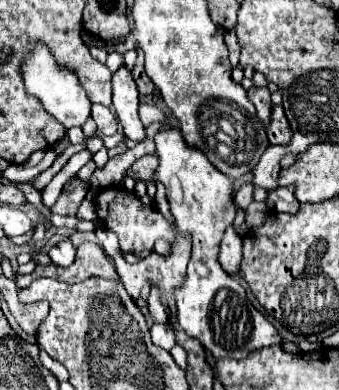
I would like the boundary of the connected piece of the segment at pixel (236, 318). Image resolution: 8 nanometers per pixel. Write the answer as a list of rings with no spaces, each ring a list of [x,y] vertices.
[[[177,128],[157,132],[155,144],[159,156],[155,180],[163,182],[167,188],[167,198],[177,228],[193,236],[193,254],[185,272],[185,280],[173,290],[177,324],[187,332],[187,336],[197,338],[215,360],[241,360],[259,348],[281,344],[281,338],[271,322],[249,304],[241,284],[233,280],[217,260],[217,246],[223,230],[233,224],[235,218],[233,180],[223,176],[207,160],[207,156],[199,152],[199,148],[189,148]]]

